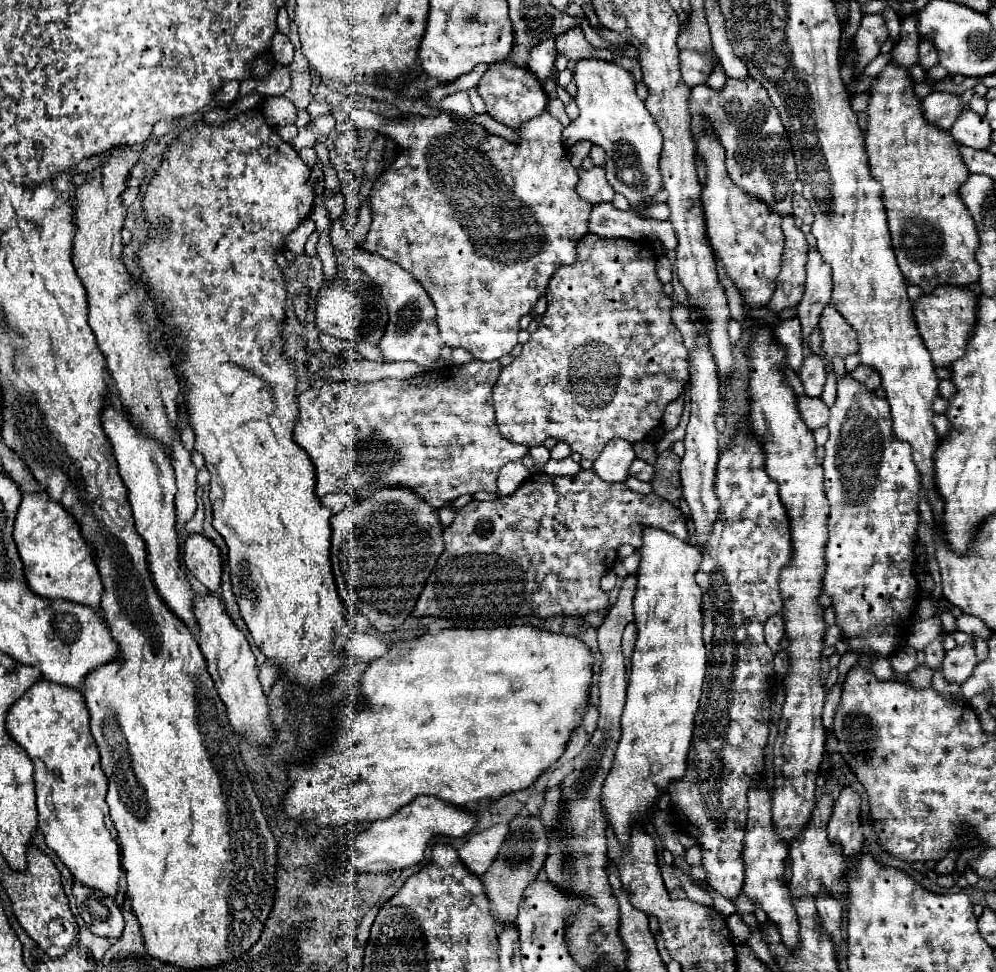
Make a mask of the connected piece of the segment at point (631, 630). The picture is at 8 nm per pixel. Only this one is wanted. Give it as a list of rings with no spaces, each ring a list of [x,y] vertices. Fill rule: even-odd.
[[[627,623],[625,631],[623,631],[623,655],[625,659],[631,659],[633,649],[635,649],[635,639],[637,639],[637,629],[635,623]]]

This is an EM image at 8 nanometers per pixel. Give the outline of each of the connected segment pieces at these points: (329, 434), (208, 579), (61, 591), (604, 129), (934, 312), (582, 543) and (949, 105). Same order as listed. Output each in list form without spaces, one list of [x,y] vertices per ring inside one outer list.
[[[471,361],[465,365],[447,365],[447,367],[439,367],[433,369],[431,373],[423,373],[411,379],[381,379],[375,383],[357,383],[357,381],[341,381],[341,383],[333,383],[327,379],[315,379],[311,383],[311,387],[307,391],[303,391],[299,395],[299,419],[295,425],[295,441],[307,451],[307,455],[311,457],[313,465],[315,465],[315,495],[321,499],[329,493],[349,493],[355,497],[367,497],[379,489],[387,489],[387,487],[403,487],[403,489],[411,489],[415,491],[415,495],[425,501],[427,505],[431,505],[433,509],[441,509],[445,507],[449,501],[461,497],[461,495],[471,495],[477,491],[495,491],[495,483],[497,483],[497,475],[499,469],[503,465],[507,465],[509,461],[521,461],[527,453],[529,447],[523,445],[515,445],[507,439],[503,439],[497,431],[497,423],[495,423],[495,413],[493,413],[493,385],[497,381],[501,373],[501,363],[493,361],[493,363],[485,363],[485,361]]]
[[[197,533],[189,535],[185,541],[185,565],[211,593],[217,593],[221,585],[221,551],[211,539]]]
[[[45,493],[23,495],[15,517],[13,539],[23,561],[25,583],[35,595],[99,607],[103,585],[93,561],[93,553],[81,537],[75,521],[59,503],[51,501]]]
[[[579,59],[575,67],[577,83],[577,105],[579,117],[563,129],[563,143],[569,147],[577,141],[591,141],[607,153],[607,181],[611,187],[625,195],[633,211],[641,211],[641,201],[653,199],[659,193],[659,155],[663,147],[663,137],[655,119],[647,111],[645,103],[635,93],[635,79],[631,71],[617,63],[603,59]]]
[[[941,285],[931,295],[923,295],[913,305],[913,315],[919,327],[919,333],[931,351],[935,367],[949,367],[953,361],[957,361],[967,349],[967,343],[975,331],[977,325],[977,301],[979,295],[969,289],[959,289],[951,285]]]
[[[583,469],[577,475],[549,477],[543,473],[529,475],[515,493],[501,501],[471,501],[455,513],[455,521],[443,529],[445,549],[419,595],[413,615],[433,615],[453,621],[511,621],[515,617],[553,617],[609,611],[607,593],[599,587],[601,577],[613,569],[619,545],[641,547],[643,527],[663,529],[677,539],[689,541],[687,519],[673,503],[649,493],[641,495],[627,489],[623,483],[607,483],[593,469]]]
[[[933,91],[921,101],[921,111],[923,111],[925,121],[945,131],[953,125],[961,107],[963,103],[959,101],[959,97],[953,93],[945,93],[945,91]]]

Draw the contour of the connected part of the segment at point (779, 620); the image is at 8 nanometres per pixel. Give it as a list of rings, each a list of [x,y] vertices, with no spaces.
[[[775,615],[765,623],[765,641],[773,653],[779,653],[781,639],[785,637],[785,621],[783,615]]]

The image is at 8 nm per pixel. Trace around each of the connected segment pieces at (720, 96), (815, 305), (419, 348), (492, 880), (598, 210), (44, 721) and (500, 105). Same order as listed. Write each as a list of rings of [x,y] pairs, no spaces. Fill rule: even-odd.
[[[751,75],[745,79],[727,79],[725,87],[715,91],[711,87],[695,85],[691,87],[689,93],[689,111],[703,111],[711,123],[715,125],[715,131],[725,147],[727,153],[727,171],[731,173],[731,179],[749,195],[765,201],[773,211],[787,215],[791,213],[791,195],[793,195],[793,183],[797,181],[797,171],[795,171],[795,159],[791,151],[791,143],[787,137],[787,131],[779,119],[777,109],[773,107],[767,91],[755,81]]]
[[[809,249],[807,261],[807,281],[805,295],[797,307],[797,317],[801,321],[801,339],[803,339],[803,355],[811,357],[809,337],[819,323],[819,315],[823,307],[831,299],[831,267],[819,257],[817,249]]]
[[[335,219],[331,223],[331,243],[333,247],[349,257],[355,265],[359,265],[381,289],[381,295],[387,303],[389,309],[389,323],[387,329],[379,341],[381,345],[381,355],[385,363],[393,363],[393,361],[415,361],[421,367],[431,367],[433,361],[437,361],[443,341],[439,337],[439,329],[437,329],[437,315],[435,315],[435,305],[431,301],[431,297],[427,297],[423,285],[419,285],[419,281],[415,281],[415,277],[411,277],[411,273],[407,273],[403,267],[395,265],[393,261],[387,261],[385,257],[377,255],[377,253],[369,253],[365,249],[361,249],[343,229],[341,219]]]
[[[515,815],[515,819],[509,823],[509,833],[499,849],[499,855],[483,875],[485,891],[491,901],[491,913],[499,921],[511,921],[511,919],[515,921],[517,905],[523,897],[523,891],[527,889],[527,885],[531,885],[533,879],[539,877],[545,865],[547,847],[549,845],[547,845],[543,821],[537,815]]]
[[[611,203],[595,205],[589,215],[589,233],[601,237],[627,237],[627,239],[663,239],[663,245],[673,251],[677,239],[669,221],[643,219],[633,211],[615,209]]]
[[[41,679],[11,707],[5,729],[27,751],[27,755],[35,765],[39,829],[45,835],[47,847],[53,849],[57,857],[67,865],[75,881],[115,897],[119,891],[119,877],[123,873],[121,849],[117,845],[117,831],[111,823],[109,807],[105,803],[107,777],[99,765],[99,751],[97,751],[95,739],[91,737],[89,711],[85,707],[81,691]]]
[[[507,61],[491,65],[489,71],[481,77],[477,89],[487,105],[487,113],[511,129],[539,115],[547,107],[547,93],[543,91],[543,85],[535,79],[535,75],[529,69],[509,65]]]

